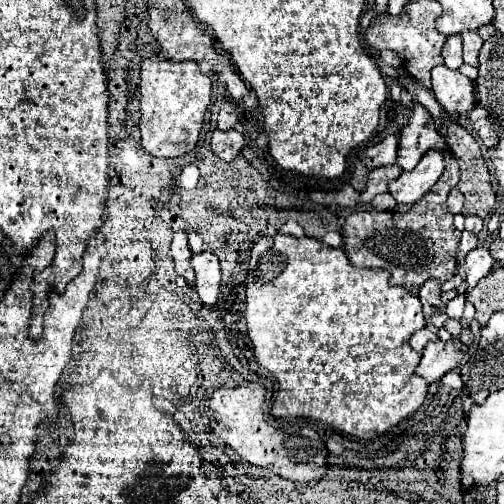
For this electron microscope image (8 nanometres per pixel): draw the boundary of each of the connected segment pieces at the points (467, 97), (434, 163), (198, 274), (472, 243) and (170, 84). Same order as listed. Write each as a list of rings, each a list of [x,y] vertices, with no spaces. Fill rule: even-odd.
[[[435,66],[431,70],[431,82],[437,102],[451,116],[465,114],[475,106],[475,86],[473,80],[465,78],[459,70],[449,70],[447,66]]]
[[[433,148],[425,152],[421,162],[411,172],[403,172],[397,180],[389,184],[389,194],[399,204],[415,204],[431,190],[435,180],[443,174],[443,158],[443,150]]]
[[[201,252],[191,258],[191,266],[195,270],[195,290],[203,304],[213,306],[217,302],[219,284],[221,284],[221,268],[219,260],[213,252]]]
[[[463,230],[463,236],[461,236],[461,244],[459,244],[457,250],[457,259],[459,262],[463,262],[465,260],[465,256],[473,250],[473,248],[477,248],[479,246],[479,238],[475,236],[475,234],[471,234],[471,232],[467,232],[467,230]]]
[[[149,60],[141,64],[141,134],[143,148],[153,156],[175,158],[191,152],[199,140],[199,132],[203,126],[205,110],[211,102],[212,81],[207,74],[199,70],[197,62],[173,62],[173,60]]]

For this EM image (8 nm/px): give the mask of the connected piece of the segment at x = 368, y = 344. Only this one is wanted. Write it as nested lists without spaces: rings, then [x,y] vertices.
[[[275,234],[275,242],[281,244],[297,244],[299,248],[303,248],[303,252],[299,252],[303,256],[303,260],[307,260],[309,264],[299,268],[299,266],[291,266],[291,268],[281,268],[281,274],[277,272],[277,276],[269,276],[269,280],[265,280],[265,276],[261,276],[261,284],[257,282],[255,288],[247,288],[247,310],[245,310],[245,320],[247,320],[247,328],[249,328],[249,340],[253,344],[253,352],[255,352],[255,360],[267,368],[279,382],[279,392],[276,393],[271,408],[271,414],[277,418],[313,418],[319,422],[325,422],[333,428],[345,432],[345,435],[356,437],[358,439],[372,439],[381,436],[383,432],[387,432],[391,426],[399,424],[403,418],[407,418],[409,414],[413,414],[427,396],[427,382],[419,376],[415,376],[415,368],[419,364],[421,354],[417,354],[411,346],[409,346],[409,338],[415,330],[425,326],[425,318],[423,318],[423,308],[421,308],[421,300],[413,294],[409,294],[403,286],[393,286],[389,284],[391,274],[385,270],[375,270],[375,268],[355,268],[351,266],[347,254],[341,248],[331,248],[331,246],[323,246],[321,240],[309,238],[309,236],[285,236],[285,234]]]

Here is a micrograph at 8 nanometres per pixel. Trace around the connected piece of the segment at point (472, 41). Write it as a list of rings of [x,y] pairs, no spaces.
[[[461,32],[459,36],[463,36],[463,60],[465,64],[471,64],[471,66],[477,66],[479,60],[479,48],[483,46],[483,40],[477,32]]]

